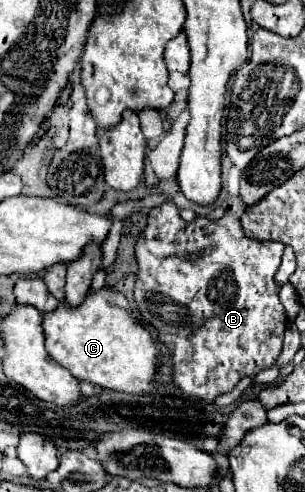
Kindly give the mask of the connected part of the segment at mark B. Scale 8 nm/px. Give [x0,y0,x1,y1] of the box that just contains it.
[135,204,287,402]

